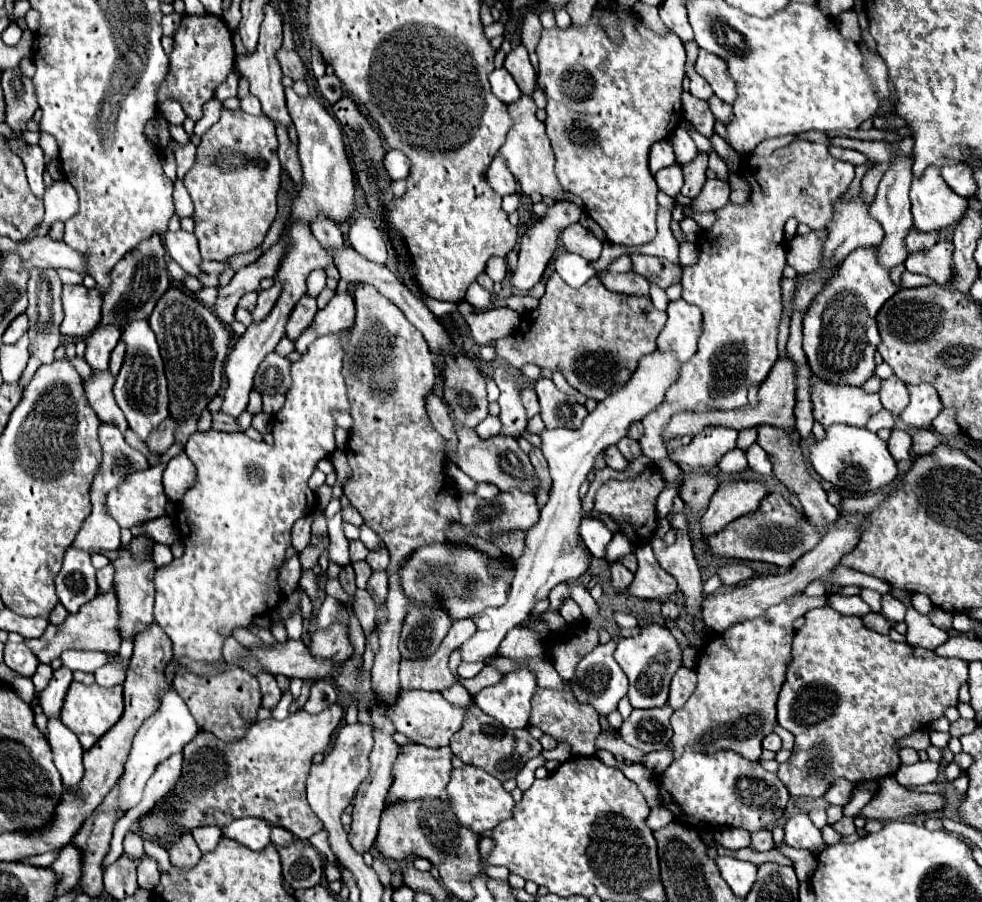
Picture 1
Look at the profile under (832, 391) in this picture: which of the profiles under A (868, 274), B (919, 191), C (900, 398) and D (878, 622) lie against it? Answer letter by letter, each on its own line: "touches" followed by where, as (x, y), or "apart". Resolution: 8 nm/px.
A: touches (835, 381)
B: apart
C: touches (880, 400)
D: apart

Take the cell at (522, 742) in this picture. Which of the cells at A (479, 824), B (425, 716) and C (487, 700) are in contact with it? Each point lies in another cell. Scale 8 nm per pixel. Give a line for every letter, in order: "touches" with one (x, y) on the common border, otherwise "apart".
A: touches (484, 770)
B: touches (460, 726)
C: touches (499, 720)

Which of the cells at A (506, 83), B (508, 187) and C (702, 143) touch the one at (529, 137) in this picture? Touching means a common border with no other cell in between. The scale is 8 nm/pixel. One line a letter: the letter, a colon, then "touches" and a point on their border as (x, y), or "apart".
A: touches (515, 100)
B: touches (509, 170)
C: apart

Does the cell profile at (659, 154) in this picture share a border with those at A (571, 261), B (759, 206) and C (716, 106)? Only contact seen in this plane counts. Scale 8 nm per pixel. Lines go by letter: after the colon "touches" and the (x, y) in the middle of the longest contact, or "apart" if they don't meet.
A: apart
B: apart
C: apart

